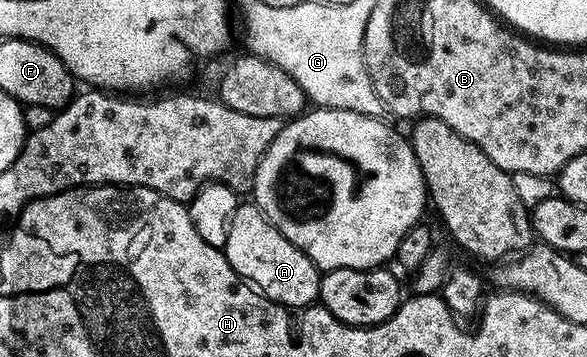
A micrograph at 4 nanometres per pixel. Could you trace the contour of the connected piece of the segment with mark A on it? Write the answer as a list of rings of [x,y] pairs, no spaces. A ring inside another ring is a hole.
[[[237,205],[222,249],[226,260],[230,260],[230,268],[234,268],[240,278],[279,306],[303,308],[313,305],[319,299],[322,272],[312,263],[310,256],[306,256],[306,252],[290,244],[290,240],[286,240],[286,236],[274,228],[272,221],[260,211],[259,206]]]

